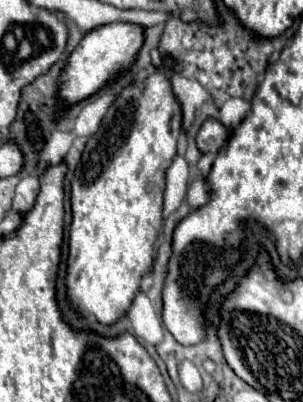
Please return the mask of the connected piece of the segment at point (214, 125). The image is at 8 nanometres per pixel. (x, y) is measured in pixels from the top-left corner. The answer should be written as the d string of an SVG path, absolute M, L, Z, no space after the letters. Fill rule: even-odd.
M206 119L196 135L196 145L202 153L218 153L218 149L228 141L228 129L218 119Z

